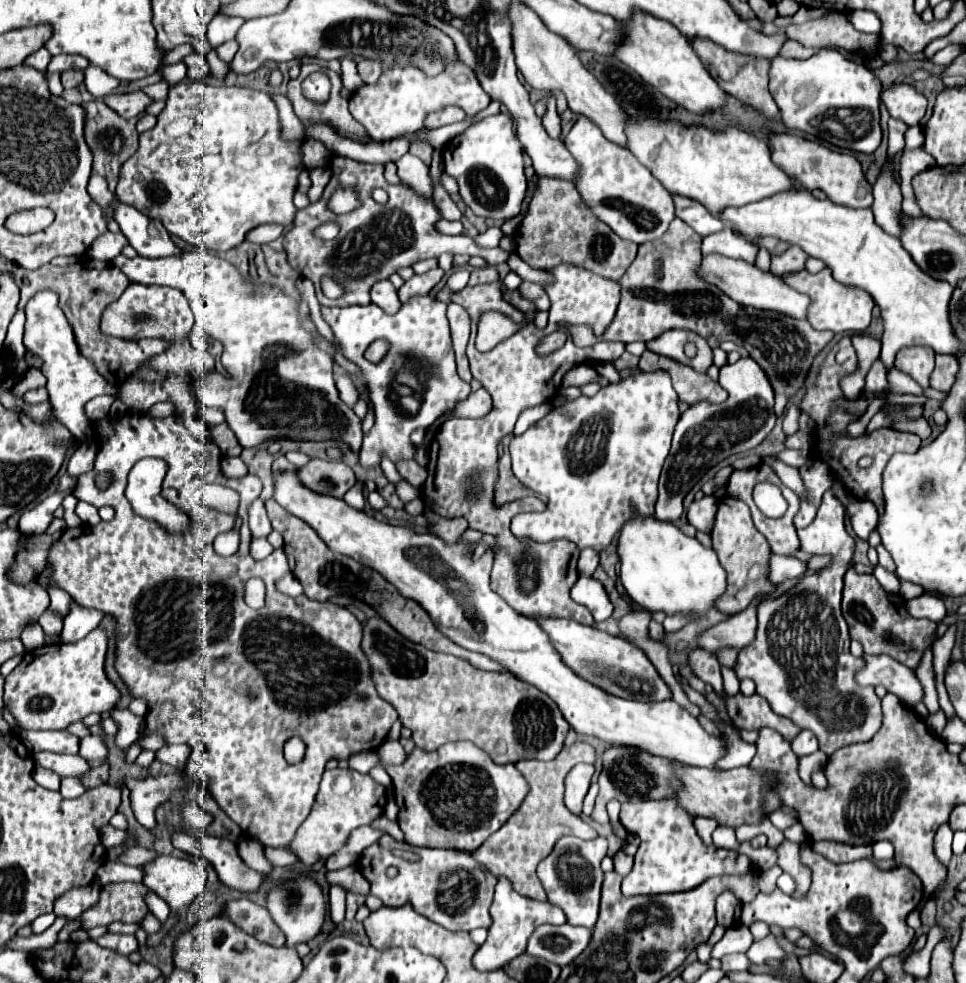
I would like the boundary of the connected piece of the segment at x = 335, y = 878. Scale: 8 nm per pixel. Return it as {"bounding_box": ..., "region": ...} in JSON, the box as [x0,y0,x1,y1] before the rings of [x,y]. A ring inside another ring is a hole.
{"bounding_box":[328,866,370,896],"region":[[[348,866],[348,868],[338,870],[338,872],[328,872],[328,882],[340,884],[350,892],[358,892],[358,894],[364,894],[364,896],[370,894],[370,884],[366,882],[366,878],[354,866]]]}

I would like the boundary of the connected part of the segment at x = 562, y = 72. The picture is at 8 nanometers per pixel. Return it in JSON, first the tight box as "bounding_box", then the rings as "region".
{"bounding_box":[508,2,626,146],"region":[[[512,2],[508,6],[508,16],[510,16],[510,24],[514,26],[514,58],[524,80],[536,90],[546,90],[546,92],[562,90],[566,94],[568,108],[574,114],[582,114],[590,118],[610,142],[626,146],[626,134],[624,134],[626,112],[618,108],[618,102],[582,66],[574,48],[562,36],[550,32],[544,26],[544,22],[538,18],[538,14],[534,14],[534,10],[530,10],[524,4]]]}

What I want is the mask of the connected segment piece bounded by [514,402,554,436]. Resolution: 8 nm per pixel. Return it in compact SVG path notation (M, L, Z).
M544 402L542 406L534 406L534 408L526 408L522 414L520 414L520 418L518 418L518 422L516 422L516 426L514 426L514 436L520 436L520 434L524 434L534 422L538 422L538 420L542 420L550 410L552 410L554 406L552 406L552 402Z

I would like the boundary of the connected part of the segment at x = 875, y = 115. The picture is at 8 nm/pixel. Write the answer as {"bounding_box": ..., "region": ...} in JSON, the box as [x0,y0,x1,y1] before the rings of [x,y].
{"bounding_box":[768,50,882,154],"region":[[[820,50],[808,60],[790,60],[776,56],[772,60],[768,76],[770,76],[770,94],[778,104],[780,116],[788,128],[814,134],[820,140],[826,140],[838,148],[848,148],[864,154],[872,154],[880,146],[882,130],[878,124],[880,122],[878,106],[880,106],[882,86],[880,80],[874,76],[874,72],[864,64],[854,64],[834,50]]]}

